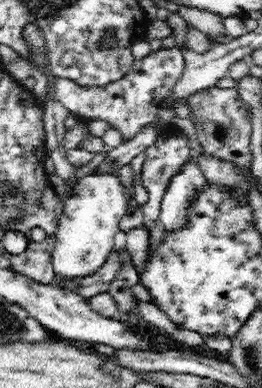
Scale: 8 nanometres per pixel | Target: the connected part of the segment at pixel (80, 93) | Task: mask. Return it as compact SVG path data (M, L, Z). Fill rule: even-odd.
M176 47L159 48L143 58L136 59L121 80L112 81L102 87L88 88L65 78L56 78L53 98L75 116L103 120L117 129L127 141L135 138L147 125L159 117L165 99L184 72L184 58Z

